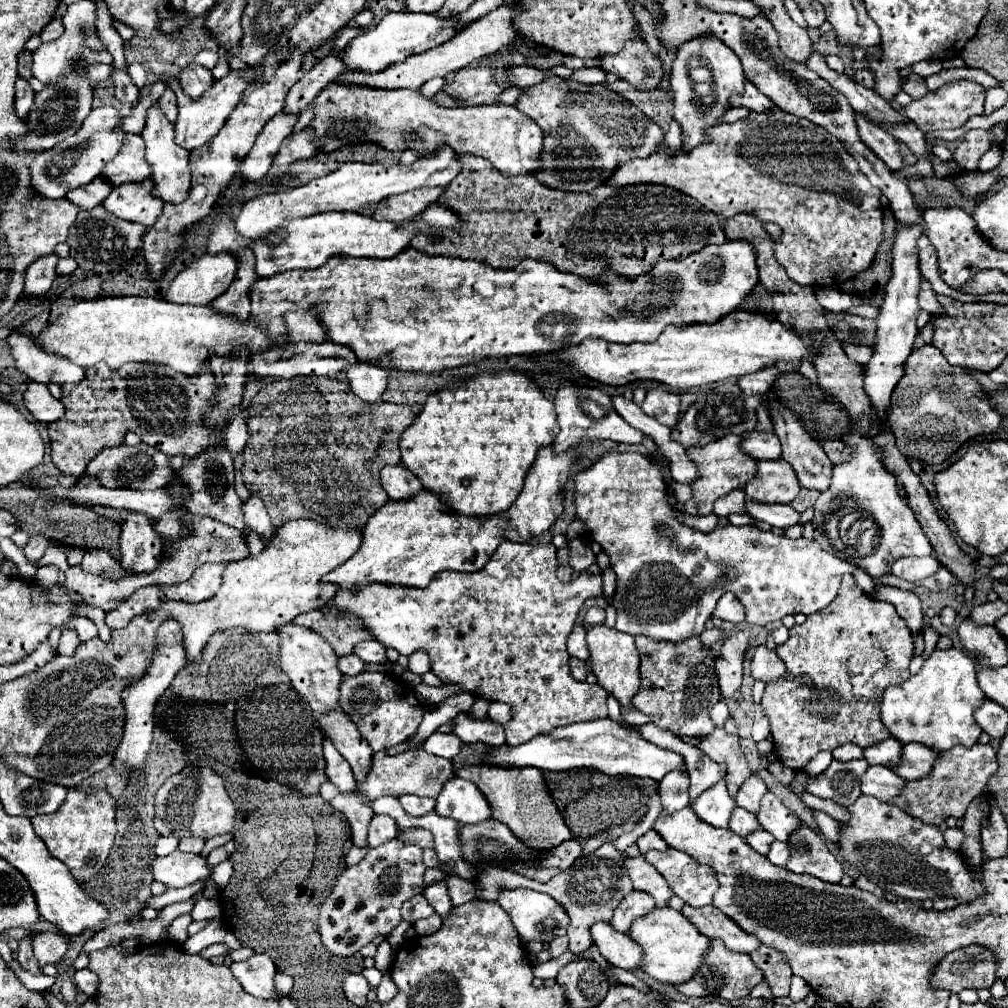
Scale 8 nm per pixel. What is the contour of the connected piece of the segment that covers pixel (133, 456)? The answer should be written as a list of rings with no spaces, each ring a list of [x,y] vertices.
[[[144,442],[138,446],[120,444],[114,448],[102,448],[98,456],[90,460],[84,474],[98,476],[98,480],[102,480],[106,488],[126,488],[128,486],[128,488],[146,488],[146,490],[164,488],[174,478],[174,470],[168,464],[168,456]]]

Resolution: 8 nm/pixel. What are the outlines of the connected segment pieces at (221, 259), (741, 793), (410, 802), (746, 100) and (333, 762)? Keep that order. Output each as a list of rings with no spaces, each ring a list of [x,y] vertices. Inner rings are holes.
[[[202,254],[174,278],[166,292],[166,300],[172,304],[208,306],[226,292],[236,270],[238,260],[232,254]]]
[[[750,776],[750,780],[746,780],[746,784],[742,784],[742,788],[738,790],[738,796],[736,796],[736,804],[740,808],[746,808],[748,812],[758,812],[760,808],[760,800],[762,796],[766,794],[766,784],[760,776]]]
[[[400,796],[400,804],[410,816],[424,816],[434,810],[434,798],[420,798],[420,796]]]
[[[746,82],[746,90],[742,96],[732,96],[732,106],[746,106],[752,112],[764,112],[774,108],[774,102],[764,96],[752,82]]]
[[[324,740],[324,760],[326,760],[326,774],[328,780],[338,786],[340,792],[352,792],[354,790],[354,774],[348,766],[348,762],[340,756],[338,750],[334,750],[334,744]]]

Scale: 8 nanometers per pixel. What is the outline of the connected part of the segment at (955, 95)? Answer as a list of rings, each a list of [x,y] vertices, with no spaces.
[[[972,80],[952,82],[934,92],[928,92],[920,100],[912,100],[908,106],[900,108],[900,112],[904,116],[908,116],[908,120],[914,120],[922,132],[954,130],[954,128],[960,128],[970,116],[984,112],[984,86],[980,86],[978,82],[972,82]]]

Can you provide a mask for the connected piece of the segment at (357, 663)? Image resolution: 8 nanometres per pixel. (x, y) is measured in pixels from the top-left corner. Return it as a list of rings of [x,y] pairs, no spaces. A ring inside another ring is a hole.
[[[348,654],[348,656],[342,656],[342,658],[338,660],[338,670],[340,670],[344,676],[356,676],[356,674],[366,672],[366,662],[360,660],[356,654]]]

